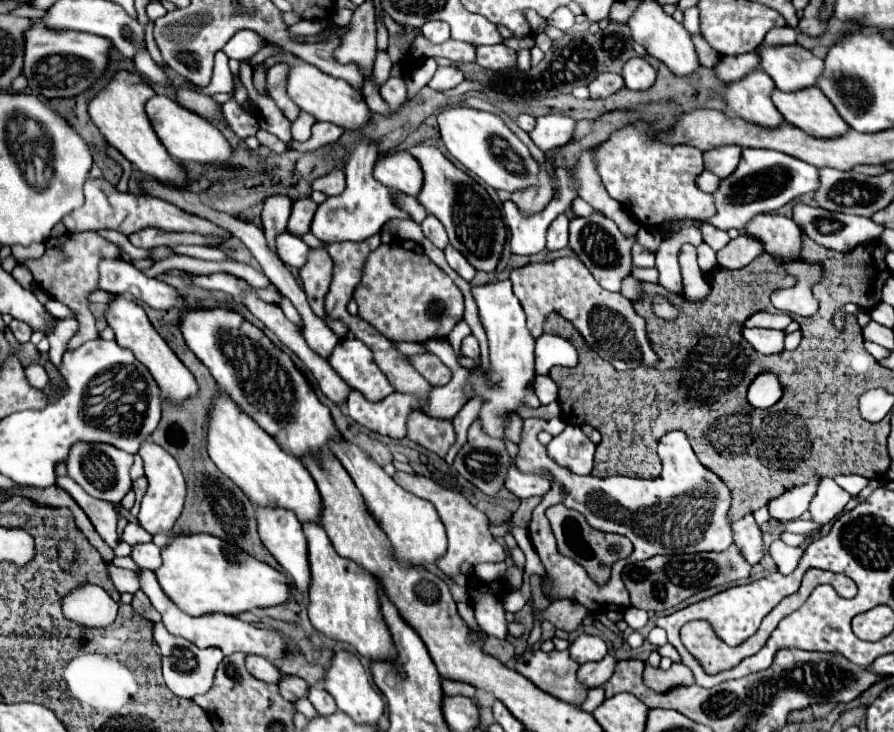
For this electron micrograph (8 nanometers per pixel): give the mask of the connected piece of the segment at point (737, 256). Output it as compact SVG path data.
M740 235L738 239L730 241L722 251L718 251L716 259L718 259L718 267L734 271L734 269L746 267L762 253L764 253L764 249L762 249L762 245L758 245L756 239Z

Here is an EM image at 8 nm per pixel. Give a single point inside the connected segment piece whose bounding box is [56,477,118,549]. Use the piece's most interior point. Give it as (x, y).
(103, 515)

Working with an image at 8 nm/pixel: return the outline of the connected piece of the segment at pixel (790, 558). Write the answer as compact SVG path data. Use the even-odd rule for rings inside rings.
M778 539L770 545L770 555L776 561L778 571L782 575L790 575L796 569L800 557L804 555L804 549L802 547L790 547L790 545L786 545L784 541Z

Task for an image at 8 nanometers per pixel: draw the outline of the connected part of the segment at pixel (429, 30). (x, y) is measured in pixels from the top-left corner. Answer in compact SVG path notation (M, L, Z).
M442 21L424 23L420 31L432 43L444 43L444 41L450 39L450 27L448 27L448 23L442 23Z

